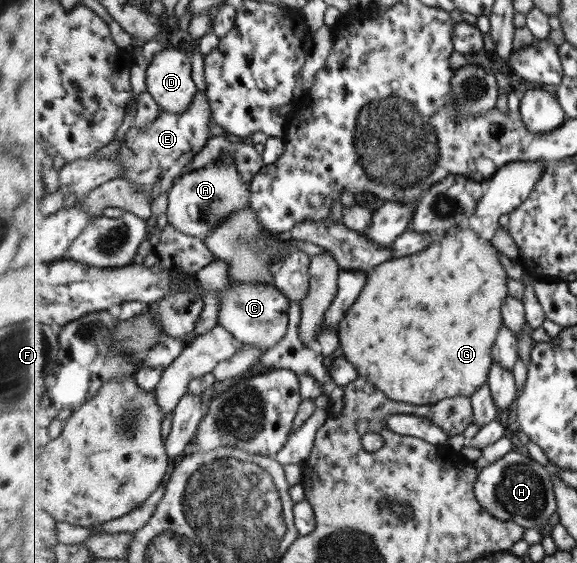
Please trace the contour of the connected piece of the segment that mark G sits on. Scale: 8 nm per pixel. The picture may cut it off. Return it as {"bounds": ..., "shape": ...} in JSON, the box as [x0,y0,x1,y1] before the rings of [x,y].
{"bounds":[339,224,508,405],"shape":[[[467,224],[460,226],[455,234],[447,234],[433,242],[429,248],[420,252],[402,257],[394,258],[374,267],[369,271],[366,286],[361,290],[358,300],[348,309],[344,320],[339,324],[339,342],[341,352],[358,370],[360,377],[372,381],[390,400],[400,403],[416,405],[432,405],[440,403],[442,399],[451,399],[455,396],[471,397],[488,382],[490,369],[494,364],[493,348],[496,344],[497,336],[502,330],[503,324],[503,304],[506,303],[508,295],[507,269],[500,262],[500,252],[479,233],[474,232]]]}

